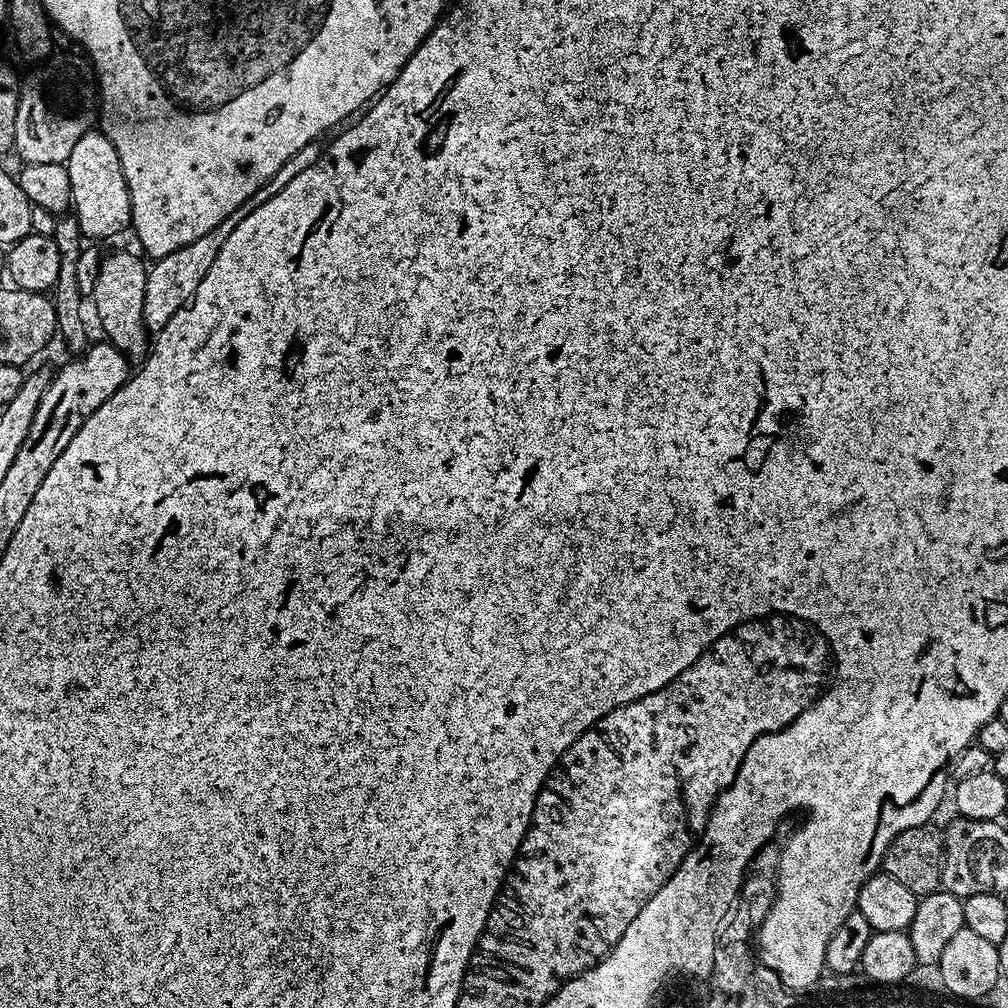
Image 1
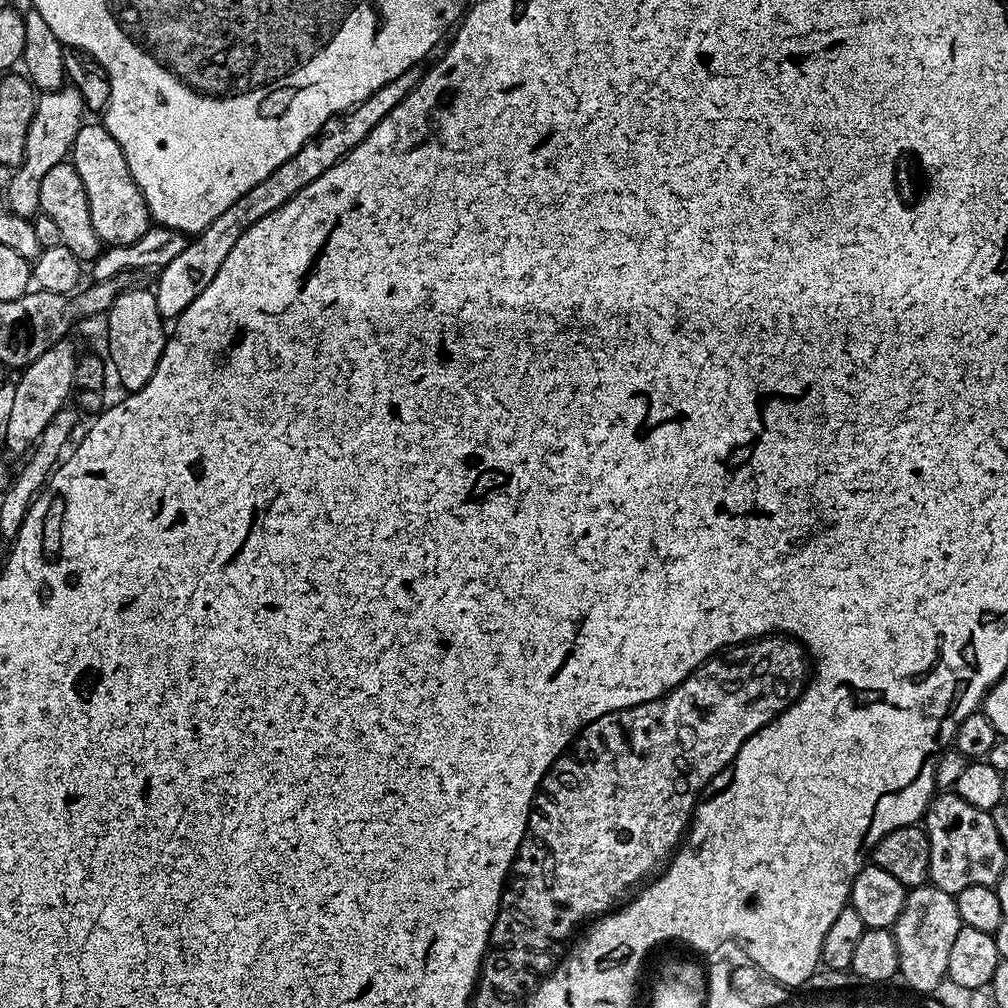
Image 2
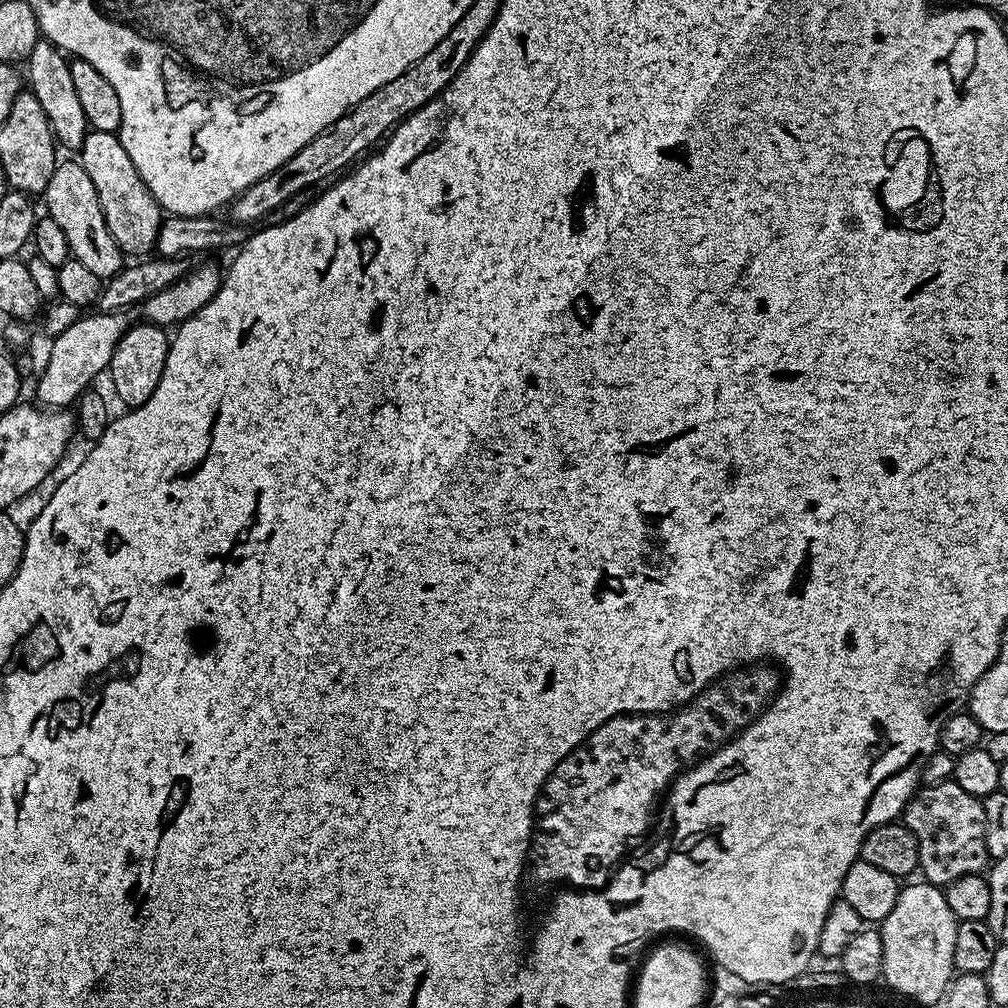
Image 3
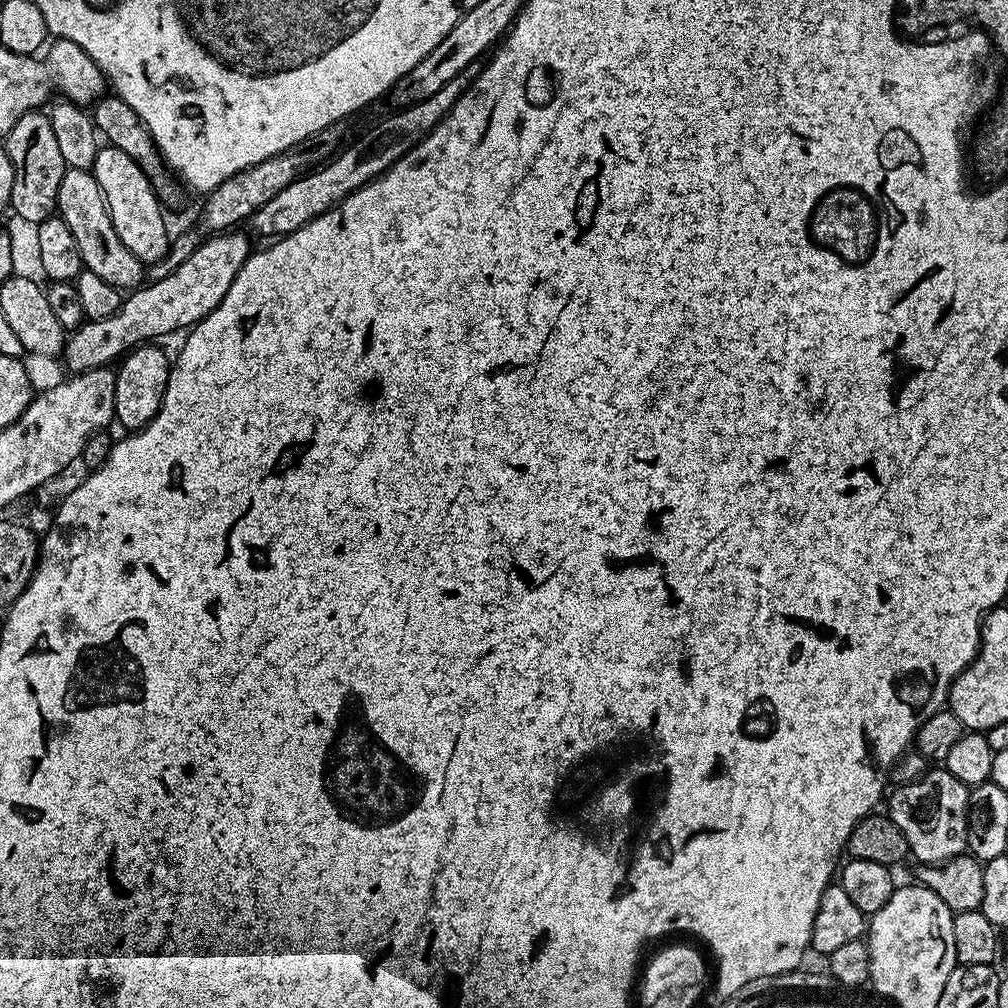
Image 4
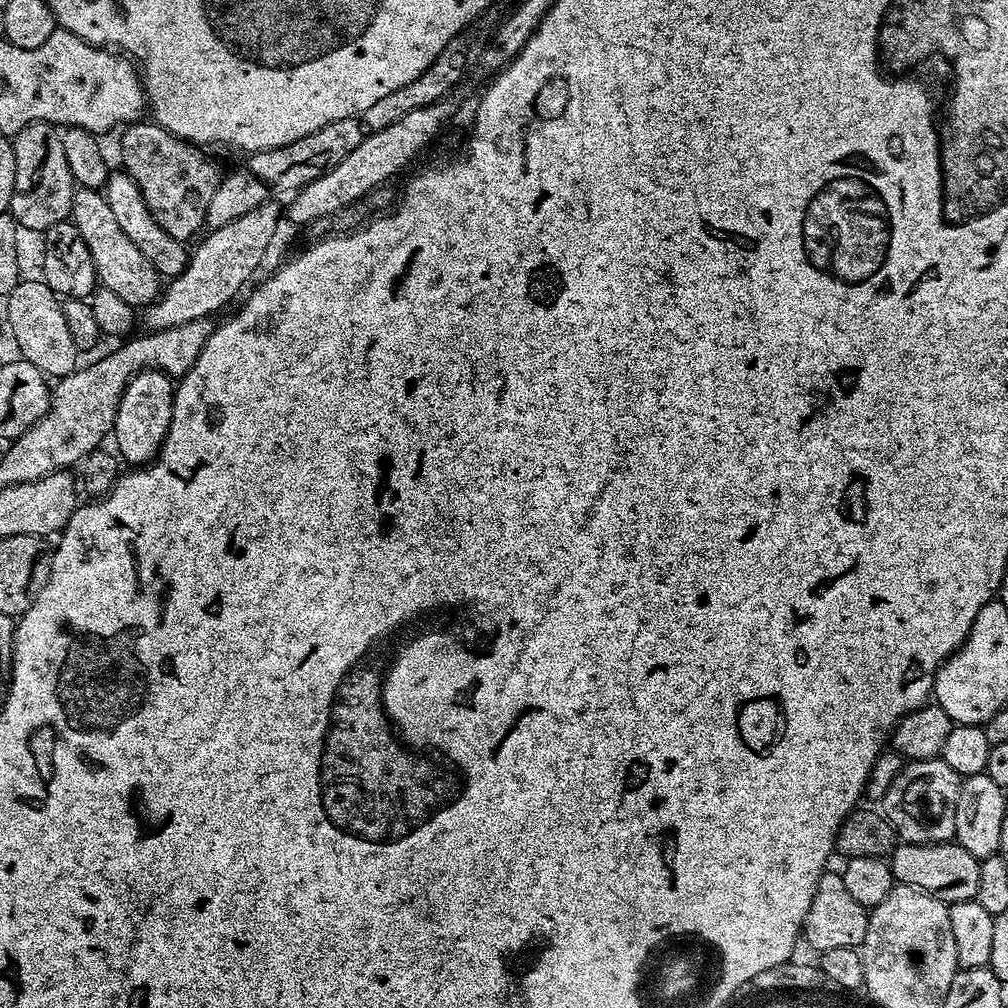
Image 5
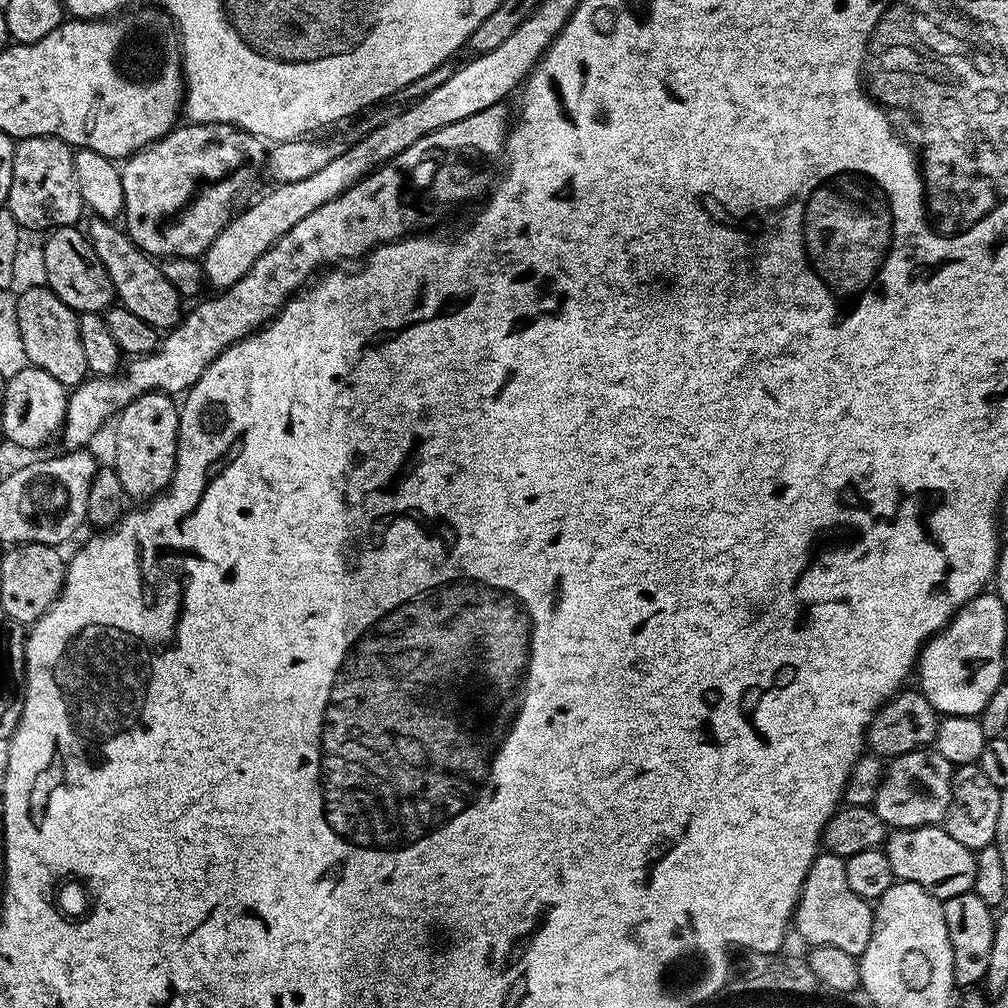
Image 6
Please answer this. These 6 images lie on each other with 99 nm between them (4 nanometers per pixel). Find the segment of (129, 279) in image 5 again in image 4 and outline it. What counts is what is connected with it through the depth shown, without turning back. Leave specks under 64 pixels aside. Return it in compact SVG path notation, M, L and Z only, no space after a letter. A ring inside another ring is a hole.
M68 168L62 178L62 186L58 186L56 207L60 219L70 226L74 238L78 242L80 257L84 268L98 274L102 282L110 282L110 286L121 290L135 290L145 283L146 268L140 263L126 246L122 246L122 238L114 230L114 222L108 213L108 203L104 200L104 192L86 168Z

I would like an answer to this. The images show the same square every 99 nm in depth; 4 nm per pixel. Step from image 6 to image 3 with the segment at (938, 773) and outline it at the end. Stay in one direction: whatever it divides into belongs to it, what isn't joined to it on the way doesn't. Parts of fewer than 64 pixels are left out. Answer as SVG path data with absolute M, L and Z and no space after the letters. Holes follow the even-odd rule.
M949 778L940 784L923 785L905 806L902 822L918 842L918 868L921 873L924 871L923 879L927 883L944 886L958 876L971 876L977 869L989 867L990 857L983 841L986 827L983 803L966 794L955 780Z

